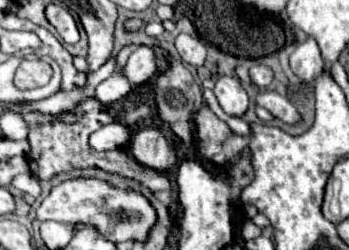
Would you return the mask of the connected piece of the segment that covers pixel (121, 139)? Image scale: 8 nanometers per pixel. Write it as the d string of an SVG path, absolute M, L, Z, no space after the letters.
M109 123L105 127L101 127L99 131L95 131L89 139L91 147L97 151L109 151L109 149L119 149L127 143L127 135L129 129L119 125L119 123Z

